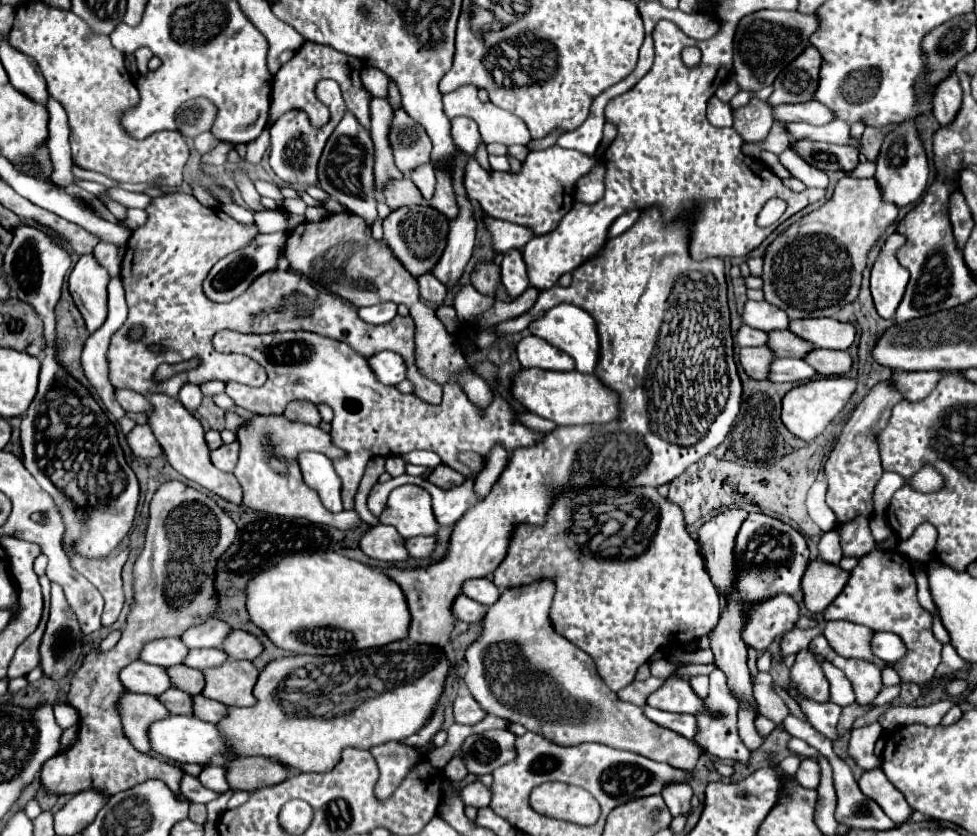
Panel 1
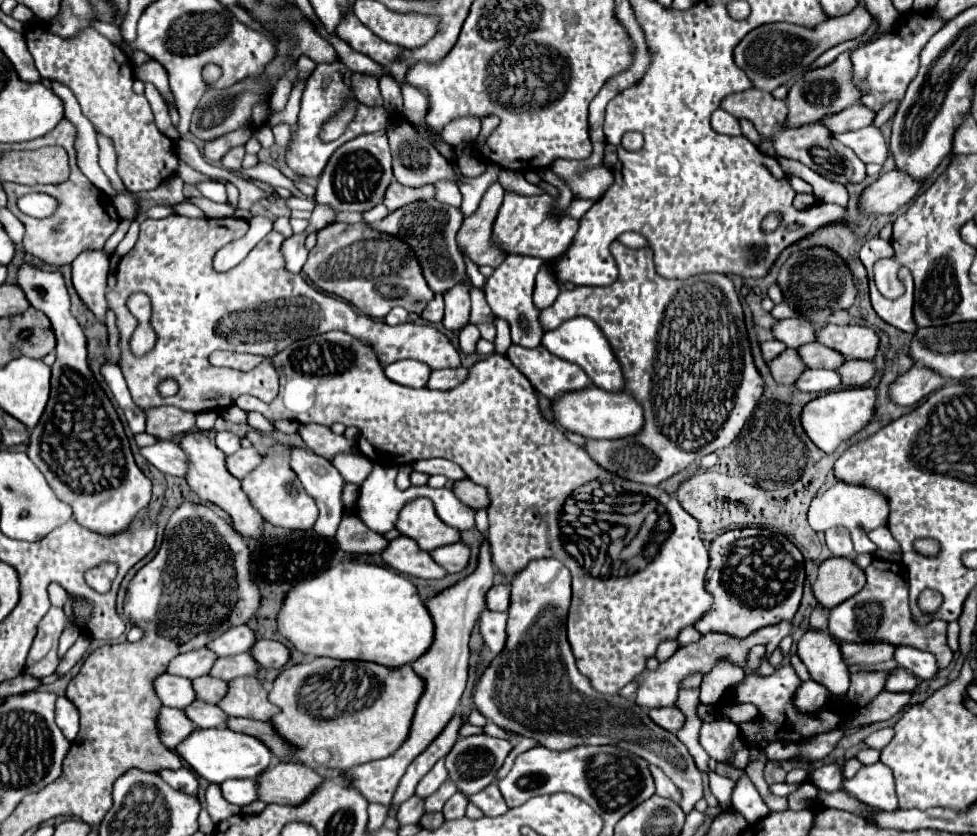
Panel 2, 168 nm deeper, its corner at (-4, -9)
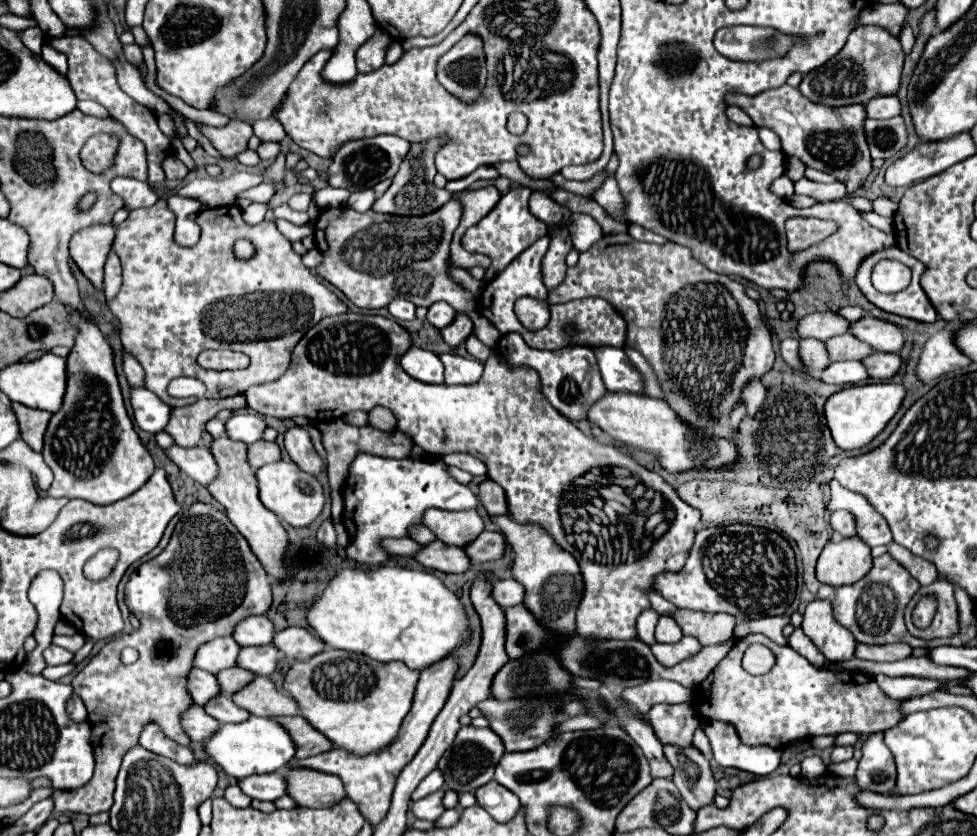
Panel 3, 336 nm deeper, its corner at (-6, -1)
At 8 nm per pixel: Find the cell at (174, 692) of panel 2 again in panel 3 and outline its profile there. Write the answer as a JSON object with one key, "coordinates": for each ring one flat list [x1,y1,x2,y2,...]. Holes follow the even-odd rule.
{"coordinates":[[192,668,192,672,188,674,188,690,198,706,204,706,210,698,216,698,220,694,216,676,198,668]]}

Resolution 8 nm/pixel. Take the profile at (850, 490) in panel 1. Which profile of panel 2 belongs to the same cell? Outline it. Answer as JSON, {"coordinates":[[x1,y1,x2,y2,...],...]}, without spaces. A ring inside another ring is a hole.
{"coordinates":[[918,364,890,384,888,396,896,406,916,406,920,400,942,388,944,382,942,376]]}

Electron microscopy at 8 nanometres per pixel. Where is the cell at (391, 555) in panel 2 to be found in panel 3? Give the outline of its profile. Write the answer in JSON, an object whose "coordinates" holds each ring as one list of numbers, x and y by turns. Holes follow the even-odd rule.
{"coordinates":[[440,540,424,546,424,550,416,554,416,560,426,568,440,570,440,572,452,572,452,574,462,574,470,566,470,560,464,548,448,546]]}

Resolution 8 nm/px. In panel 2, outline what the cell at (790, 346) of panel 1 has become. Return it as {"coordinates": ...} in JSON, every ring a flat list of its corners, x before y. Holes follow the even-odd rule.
{"coordinates":[[810,342,810,344,804,344,802,348,796,348,796,352,802,356,802,362,808,366,808,368,828,368,828,370,834,370,838,368,844,358,838,356,836,350,830,350,818,342]]}

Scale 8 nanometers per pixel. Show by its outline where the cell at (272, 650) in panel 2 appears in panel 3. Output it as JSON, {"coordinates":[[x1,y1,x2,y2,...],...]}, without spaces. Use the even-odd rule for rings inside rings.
{"coordinates":[[286,628,274,636,276,648,286,654,286,656,298,656,298,660,310,660,318,652,326,648,326,644,316,638,310,630,306,628]]}

